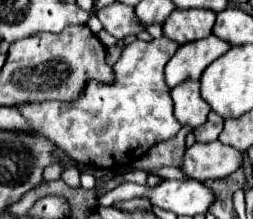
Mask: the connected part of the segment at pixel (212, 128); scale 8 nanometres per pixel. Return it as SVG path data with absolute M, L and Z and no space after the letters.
M210 113L206 123L200 125L198 129L194 129L194 135L196 135L196 141L202 141L202 143L208 143L208 141L216 141L220 131L222 131L222 117L218 117L216 113Z

